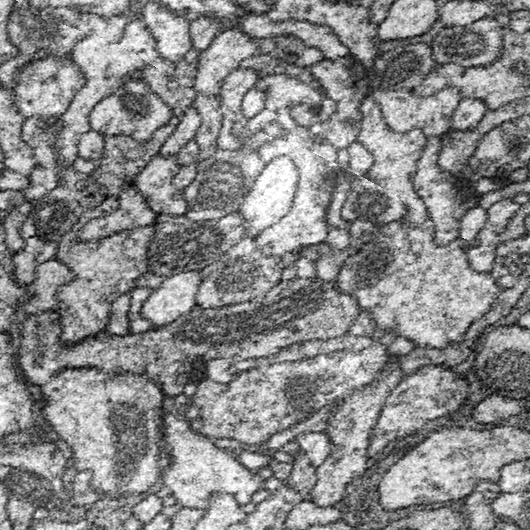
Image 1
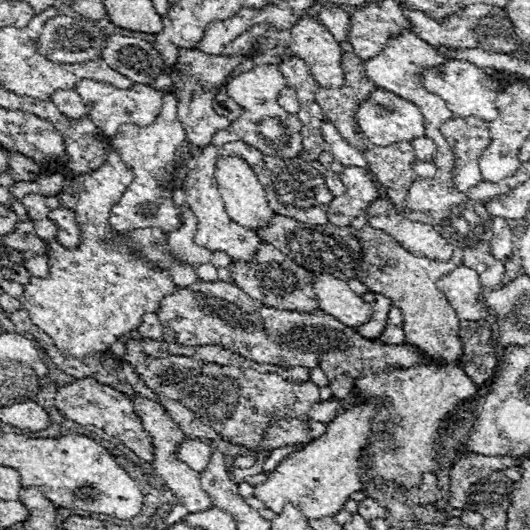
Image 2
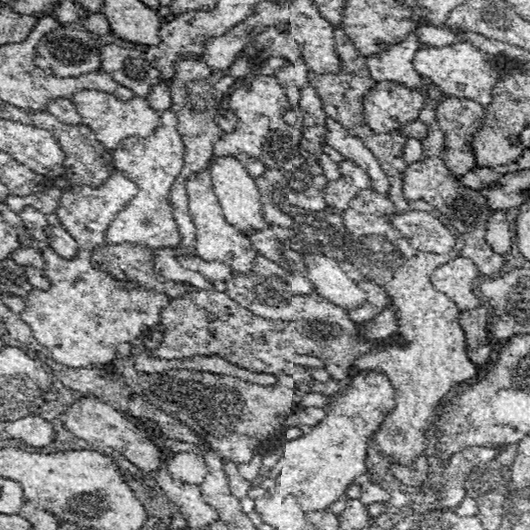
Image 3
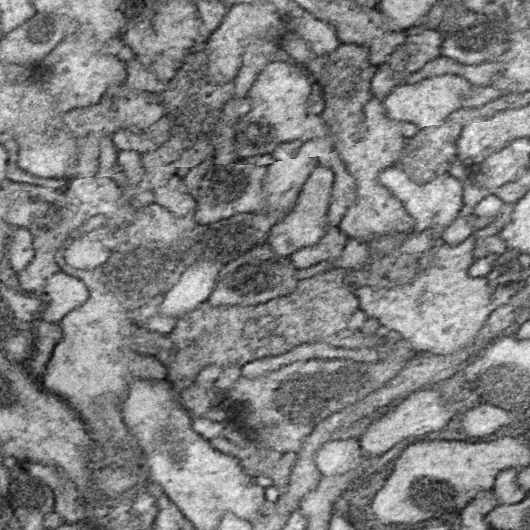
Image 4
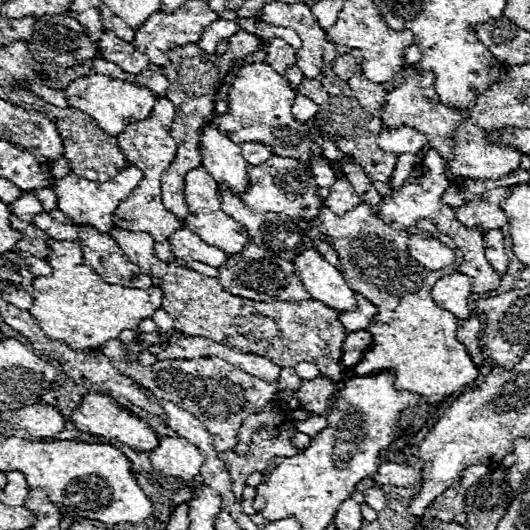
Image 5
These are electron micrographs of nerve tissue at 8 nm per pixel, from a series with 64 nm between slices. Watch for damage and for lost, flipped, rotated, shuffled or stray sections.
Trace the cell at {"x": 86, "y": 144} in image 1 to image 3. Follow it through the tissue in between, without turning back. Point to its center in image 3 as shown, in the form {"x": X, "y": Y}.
{"x": 418, "y": 130}

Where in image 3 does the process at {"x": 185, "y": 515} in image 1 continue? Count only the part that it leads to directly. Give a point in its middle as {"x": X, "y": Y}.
{"x": 328, "y": 525}

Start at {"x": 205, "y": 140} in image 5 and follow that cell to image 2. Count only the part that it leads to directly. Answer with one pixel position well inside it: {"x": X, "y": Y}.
{"x": 241, "y": 190}

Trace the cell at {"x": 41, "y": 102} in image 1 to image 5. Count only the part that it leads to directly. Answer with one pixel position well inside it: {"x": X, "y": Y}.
{"x": 443, "y": 18}

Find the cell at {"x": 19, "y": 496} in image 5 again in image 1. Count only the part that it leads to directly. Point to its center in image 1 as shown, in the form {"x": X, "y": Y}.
{"x": 512, "y": 477}

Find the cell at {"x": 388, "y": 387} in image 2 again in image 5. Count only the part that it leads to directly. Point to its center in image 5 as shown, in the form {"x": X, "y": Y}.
{"x": 411, "y": 335}

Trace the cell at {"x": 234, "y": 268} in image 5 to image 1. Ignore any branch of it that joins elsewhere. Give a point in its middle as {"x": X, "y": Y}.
{"x": 242, "y": 273}

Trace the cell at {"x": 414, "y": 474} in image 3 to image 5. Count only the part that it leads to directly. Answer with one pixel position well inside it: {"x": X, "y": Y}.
{"x": 388, "y": 474}

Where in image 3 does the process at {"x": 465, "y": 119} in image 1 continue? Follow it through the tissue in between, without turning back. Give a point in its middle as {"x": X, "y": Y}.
{"x": 64, "y": 110}

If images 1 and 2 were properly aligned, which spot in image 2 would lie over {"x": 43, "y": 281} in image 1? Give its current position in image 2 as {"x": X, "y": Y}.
{"x": 474, "y": 287}

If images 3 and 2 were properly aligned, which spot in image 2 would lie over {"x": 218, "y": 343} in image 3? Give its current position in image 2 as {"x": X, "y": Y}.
{"x": 218, "y": 330}

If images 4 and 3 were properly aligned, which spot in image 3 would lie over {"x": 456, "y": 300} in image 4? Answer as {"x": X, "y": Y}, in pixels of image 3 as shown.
{"x": 63, "y": 312}

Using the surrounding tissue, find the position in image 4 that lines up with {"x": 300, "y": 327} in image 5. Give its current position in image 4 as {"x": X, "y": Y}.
{"x": 219, "y": 328}

